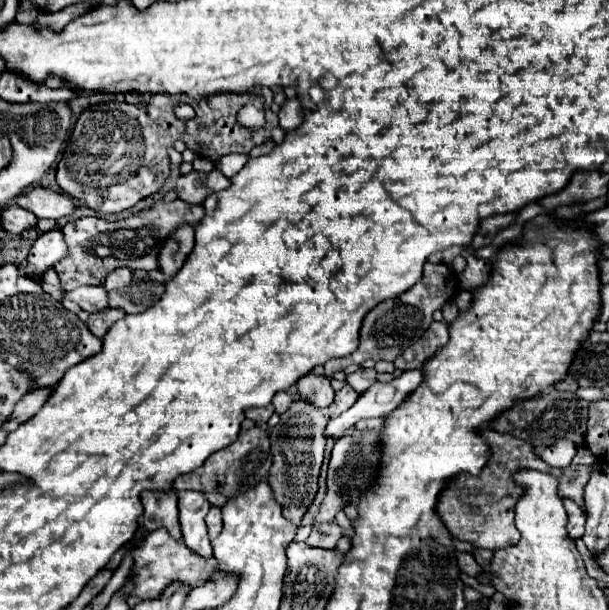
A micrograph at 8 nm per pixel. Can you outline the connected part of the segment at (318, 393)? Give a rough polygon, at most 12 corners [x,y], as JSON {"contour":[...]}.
{"contour":[[308,373],[296,383],[300,397],[318,407],[334,401],[324,375]]}

